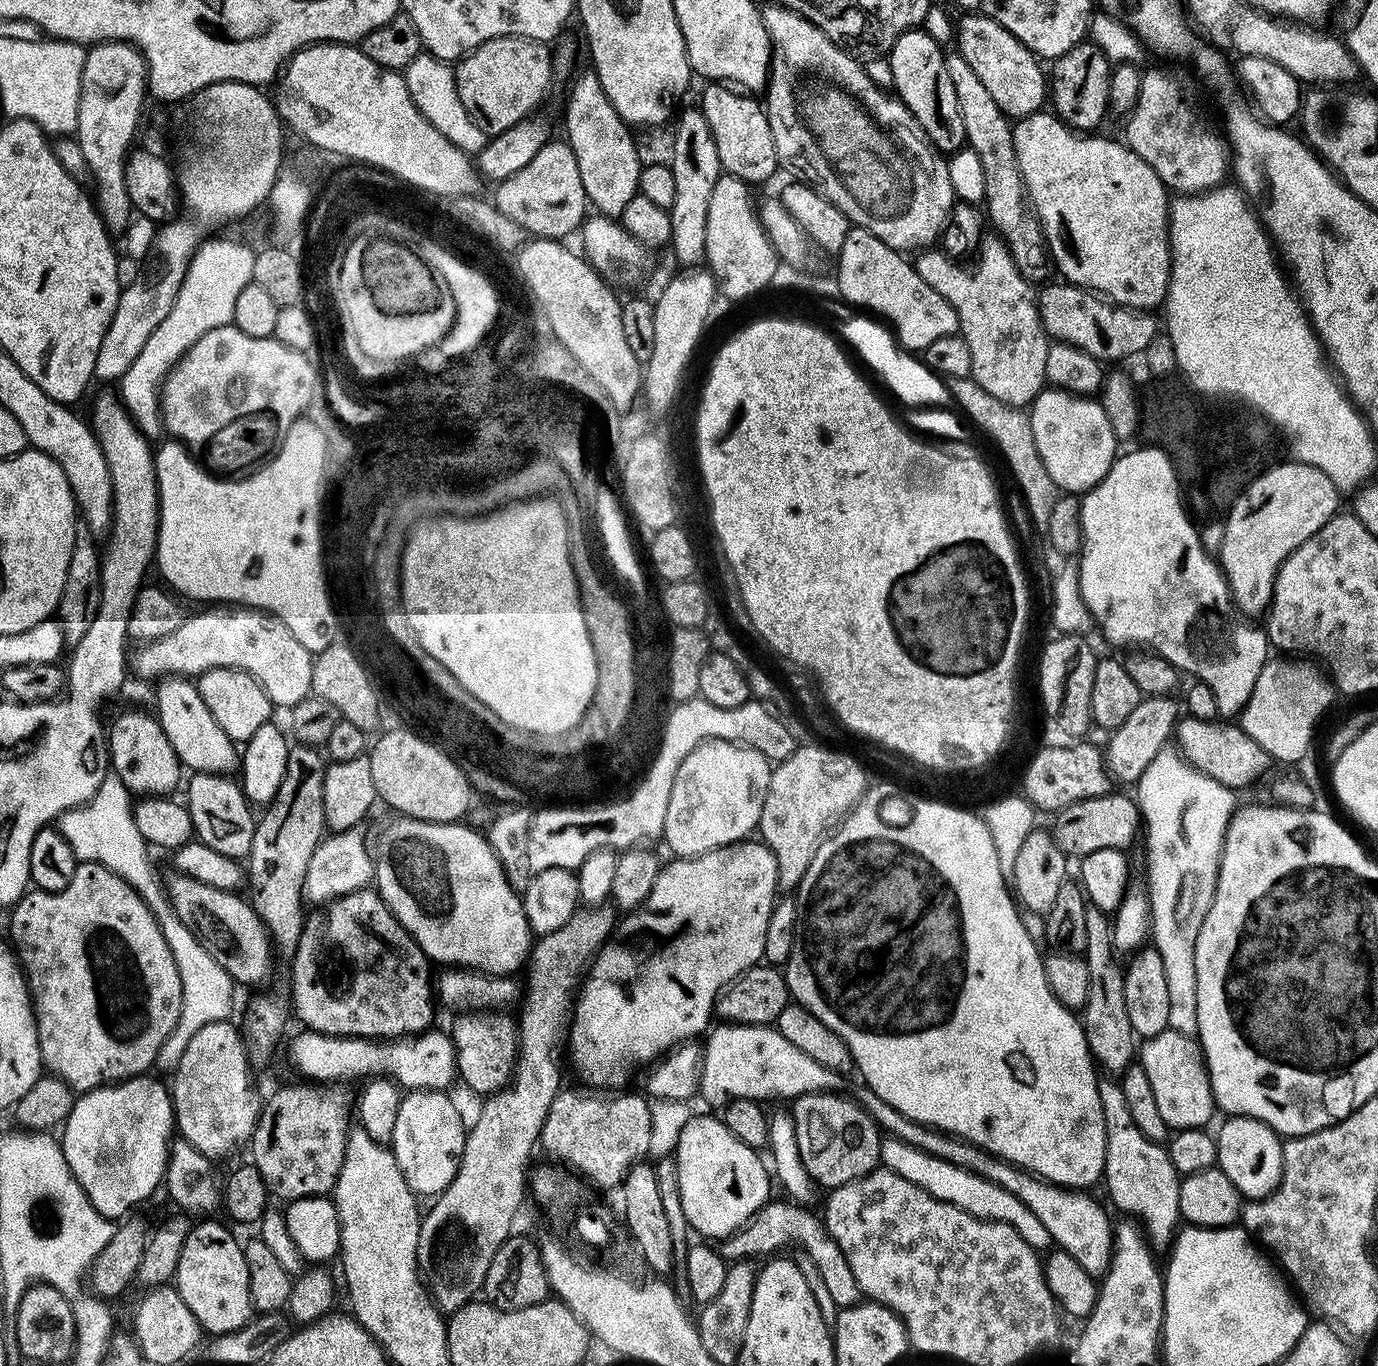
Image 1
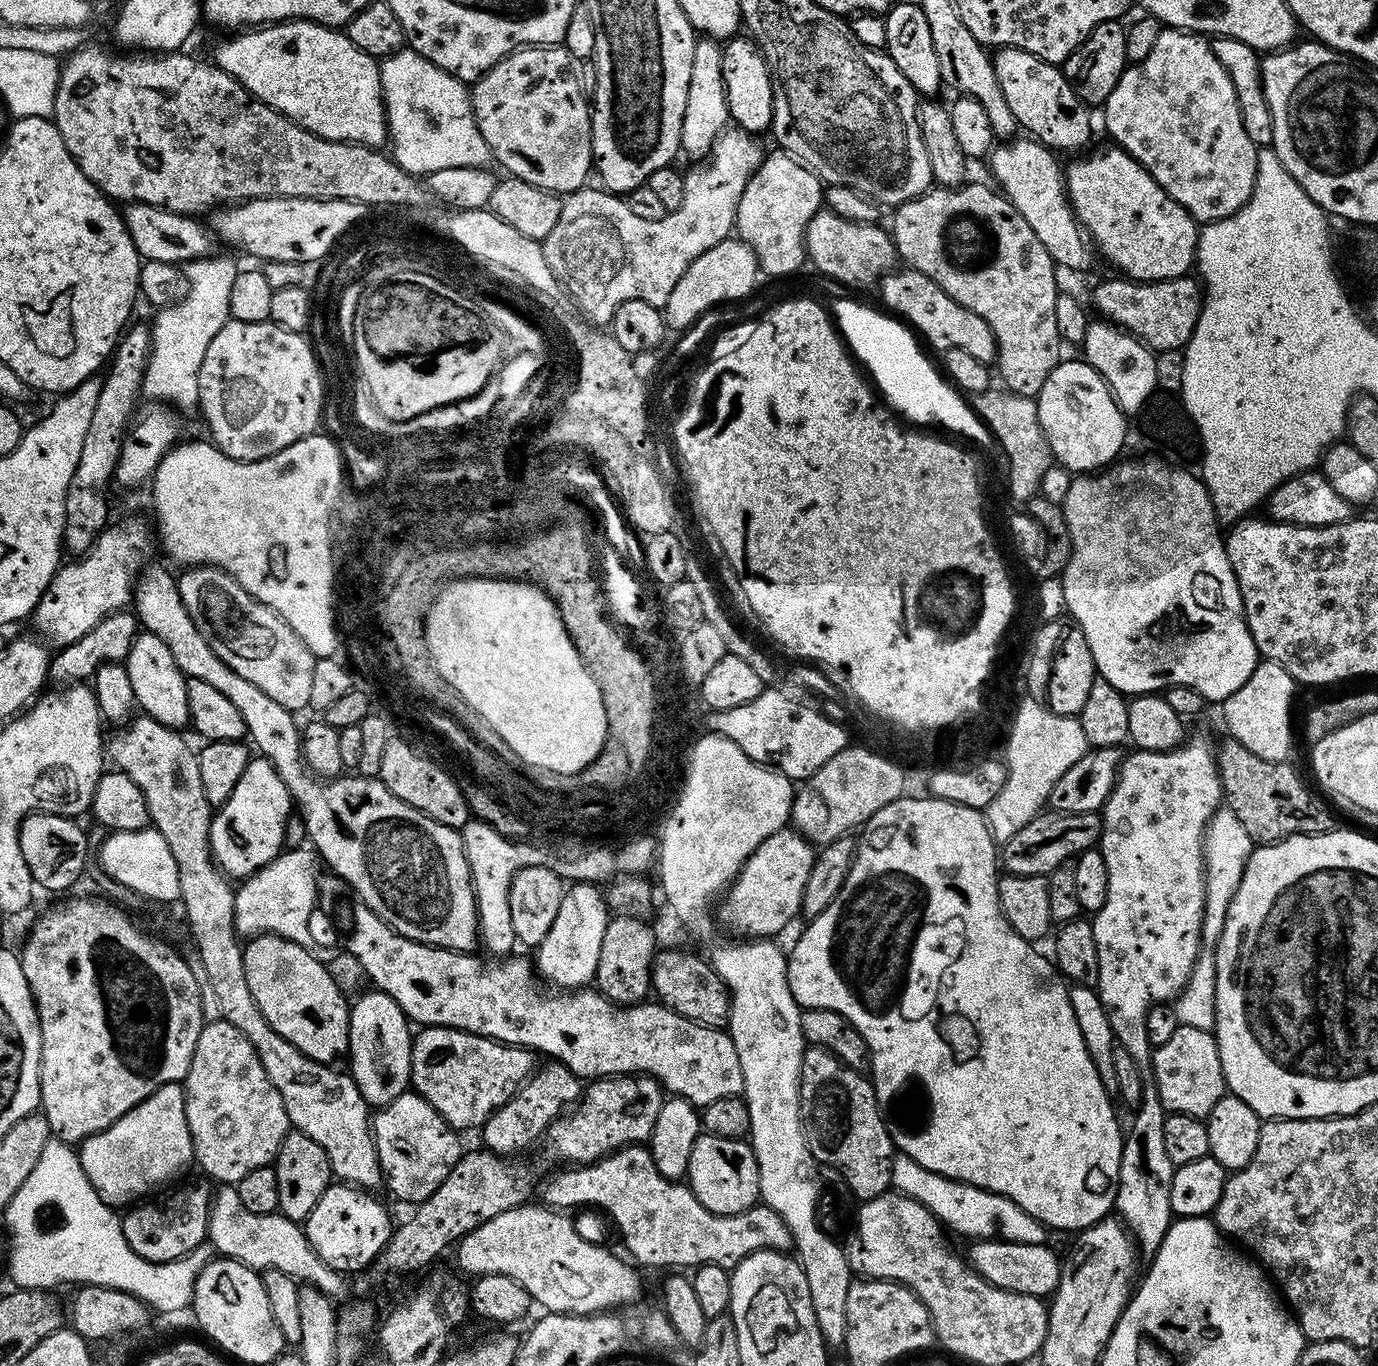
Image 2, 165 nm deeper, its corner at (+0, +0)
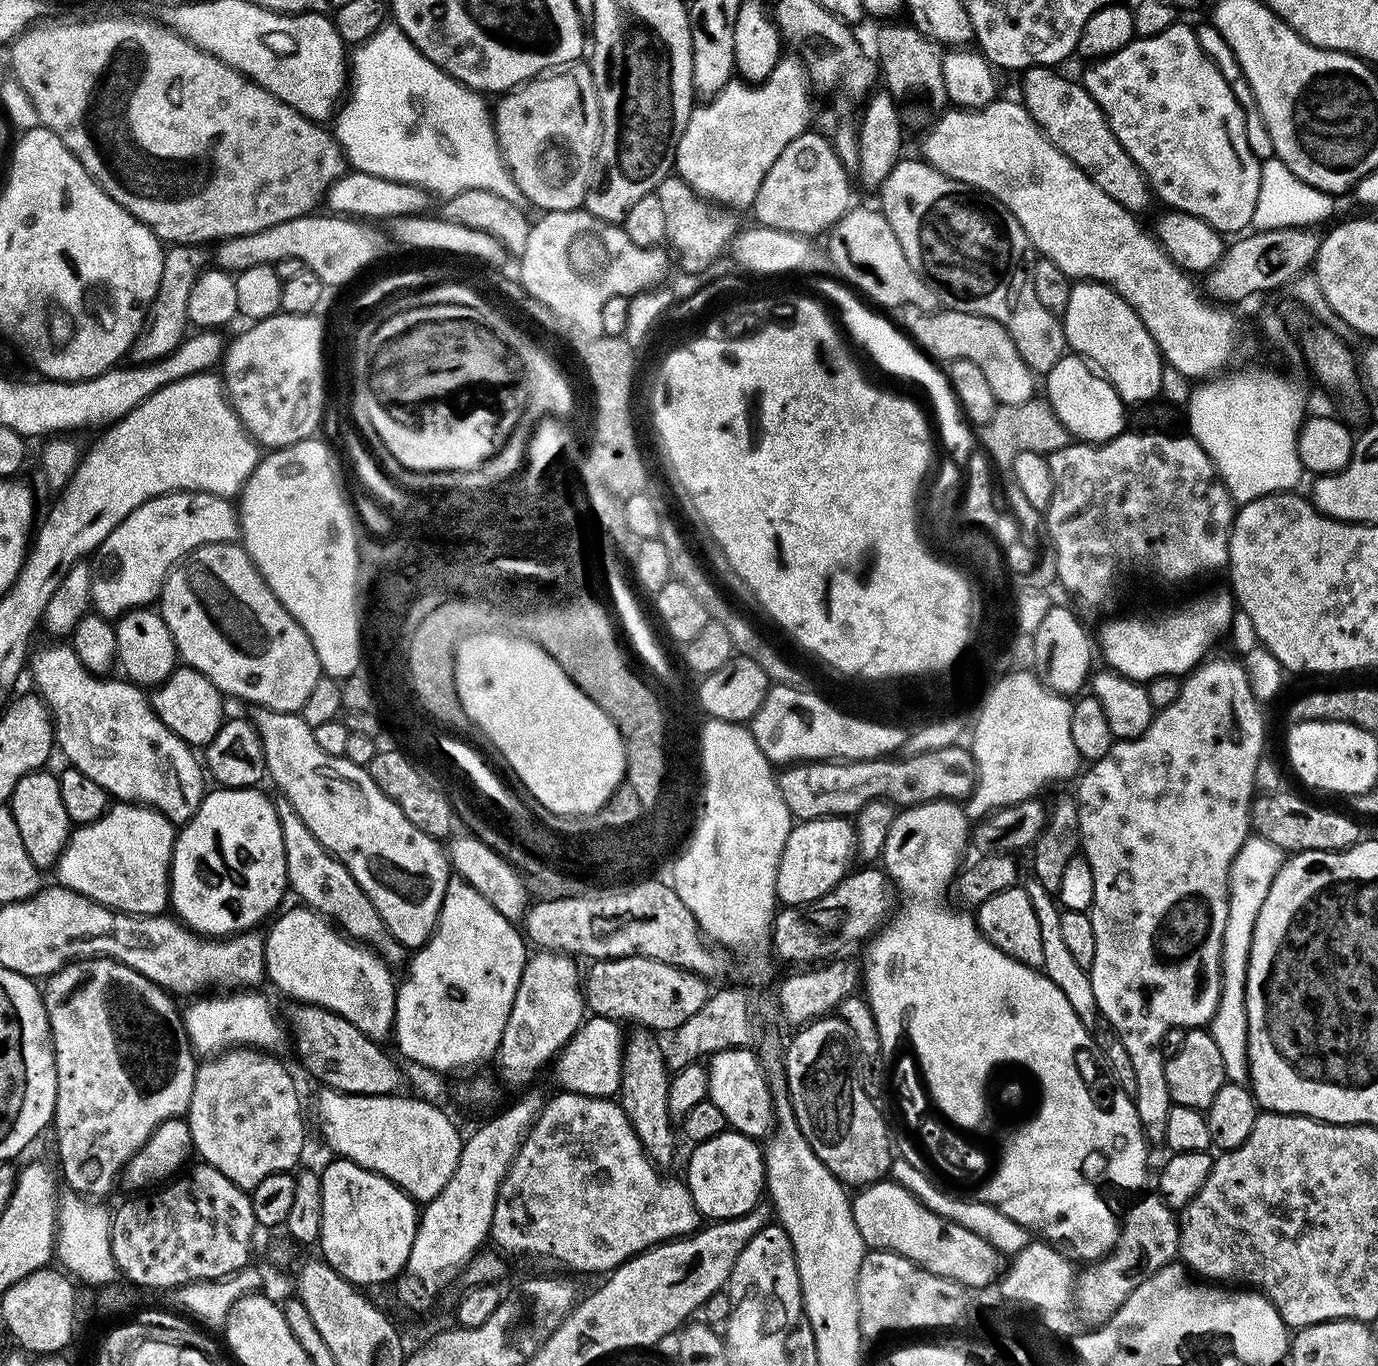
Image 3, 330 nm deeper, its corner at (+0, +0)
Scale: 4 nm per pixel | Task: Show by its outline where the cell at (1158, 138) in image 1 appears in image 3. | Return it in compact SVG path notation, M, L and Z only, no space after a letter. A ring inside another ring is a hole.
M1183 22L1171 24L1169 28L1162 30L1162 34L1134 38L1126 46L1122 46L1122 50L1104 57L1103 60L1089 63L1087 67L1084 77L1082 77L1084 89L1088 91L1090 98L1094 98L1094 102L1108 119L1110 130L1114 134L1114 138L1118 138L1122 150L1126 150L1126 154L1130 154L1130 158L1134 158L1134 162L1148 179L1148 187L1152 189L1155 199L1168 204L1164 206L1169 209L1185 212L1194 218L1202 218L1202 222L1206 222L1221 234L1243 233L1254 218L1254 206L1258 202L1258 190L1260 189L1260 165L1262 162L1254 154L1254 150L1250 150L1250 142L1246 142L1244 111L1240 109L1240 103L1234 98L1234 90L1230 90L1226 78L1222 78L1222 70L1218 70L1218 66L1214 66L1214 62L1210 62L1210 58L1202 50L1202 46L1198 46L1195 27L1191 23L1189 25L1183 24Z

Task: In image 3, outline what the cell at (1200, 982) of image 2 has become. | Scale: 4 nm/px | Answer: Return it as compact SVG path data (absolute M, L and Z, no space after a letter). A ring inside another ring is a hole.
M1252 834L1232 860L1228 875L1228 913L1226 928L1220 955L1222 969L1222 987L1218 998L1218 1010L1214 1010L1210 1031L1222 1054L1222 1066L1225 1077L1231 1083L1244 1084L1248 1075L1248 1023L1246 1022L1245 976L1248 973L1250 942L1254 934L1254 922L1258 918L1258 910L1266 900L1266 894L1278 874L1281 864L1286 859L1285 853L1278 845L1266 838Z

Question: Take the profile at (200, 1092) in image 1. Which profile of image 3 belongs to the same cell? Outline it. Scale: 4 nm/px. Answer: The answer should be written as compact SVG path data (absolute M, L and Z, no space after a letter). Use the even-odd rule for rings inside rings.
M247 1046L227 1048L225 1052L218 1052L214 1056L201 1059L197 1063L196 1073L194 1074L194 1094L190 1094L190 1106L186 1113L186 1119L188 1129L192 1135L192 1146L195 1155L200 1155L197 1157L203 1163L214 1166L214 1170L226 1174L226 1178L230 1178L230 1182L234 1182L245 1190L250 1190L254 1186L258 1186L258 1182L262 1182L262 1178L266 1178L266 1174L292 1172L297 1167L295 1164L299 1162L300 1155L304 1152L304 1116L300 1113L300 1096L296 1093L296 1080L288 1073L287 1066L282 1061L276 1059L280 1058L263 1050L257 1050Z

